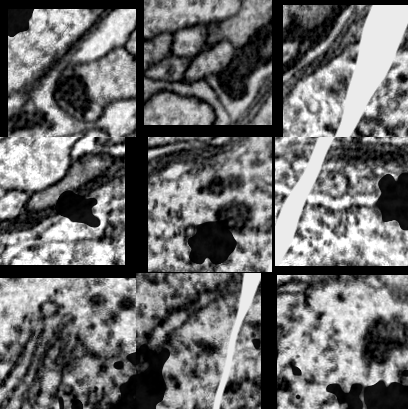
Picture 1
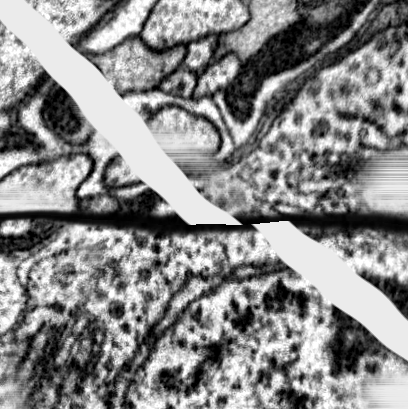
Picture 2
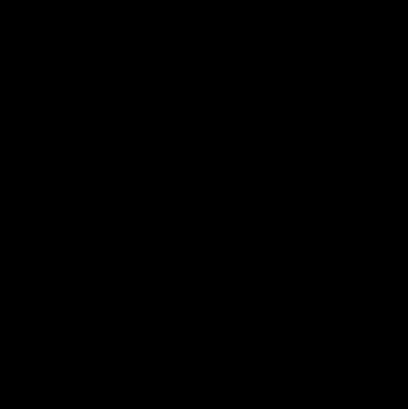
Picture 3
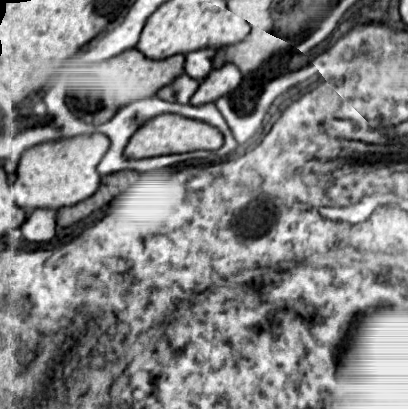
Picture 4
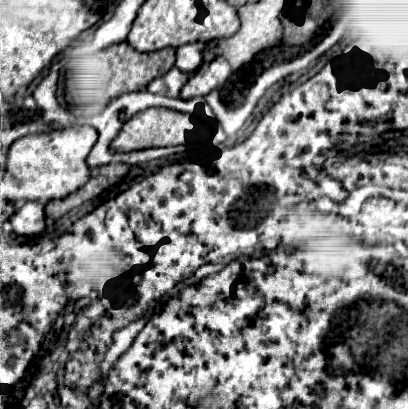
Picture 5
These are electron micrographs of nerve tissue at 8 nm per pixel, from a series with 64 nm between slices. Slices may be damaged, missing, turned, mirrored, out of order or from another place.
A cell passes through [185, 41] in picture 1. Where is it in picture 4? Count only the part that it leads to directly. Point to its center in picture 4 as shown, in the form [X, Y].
[198, 65]

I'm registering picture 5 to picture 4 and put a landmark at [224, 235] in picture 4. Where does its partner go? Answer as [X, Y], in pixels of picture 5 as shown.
[214, 228]

